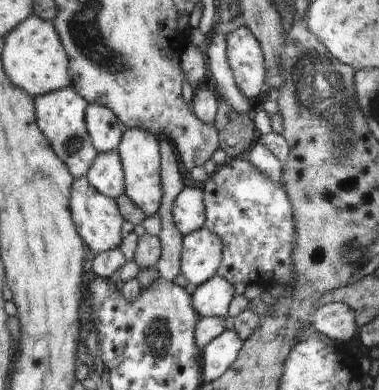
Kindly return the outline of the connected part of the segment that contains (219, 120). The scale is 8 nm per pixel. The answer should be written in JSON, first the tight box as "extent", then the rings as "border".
{"extent":[213,98,261,160],"border":[[[218,98],[213,124],[219,134],[220,148],[227,153],[228,160],[246,156],[261,138],[254,126],[253,114],[237,115],[221,98]]]}

